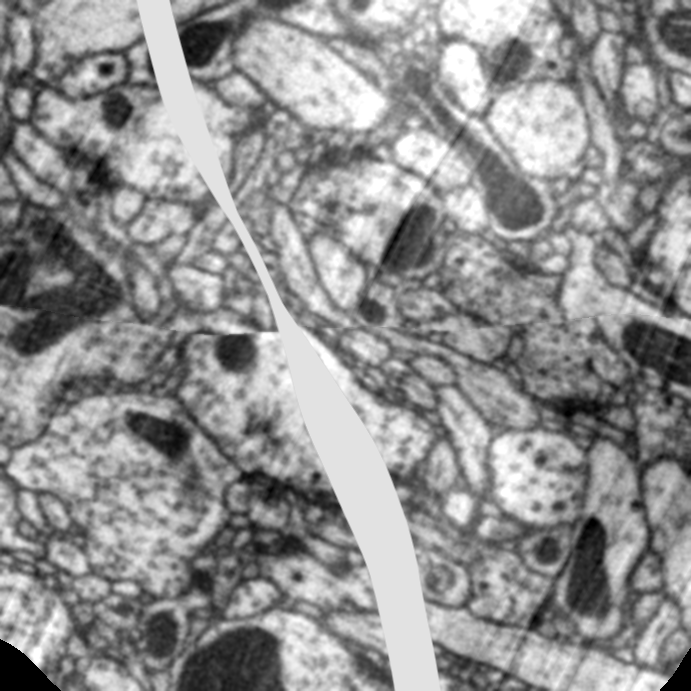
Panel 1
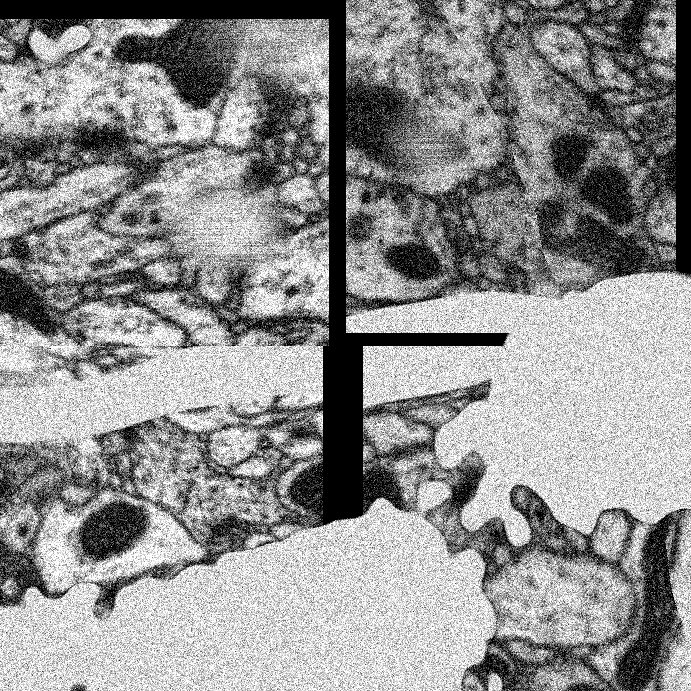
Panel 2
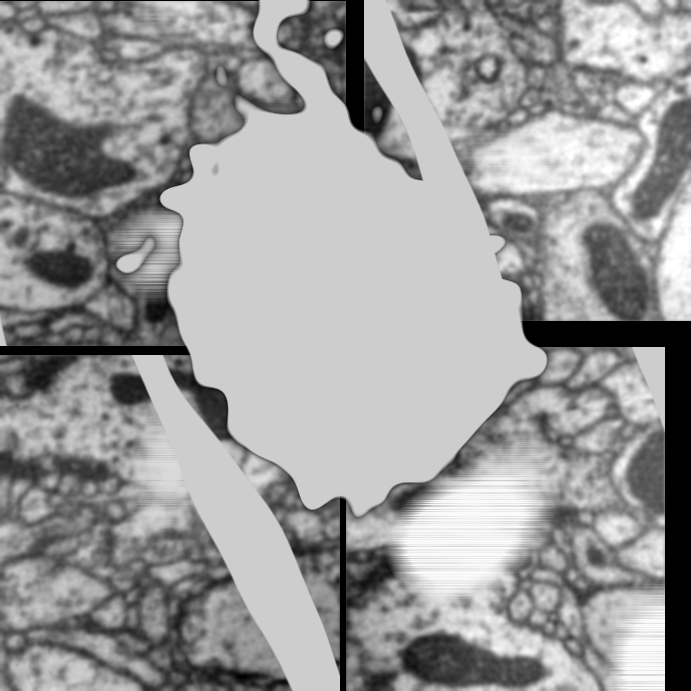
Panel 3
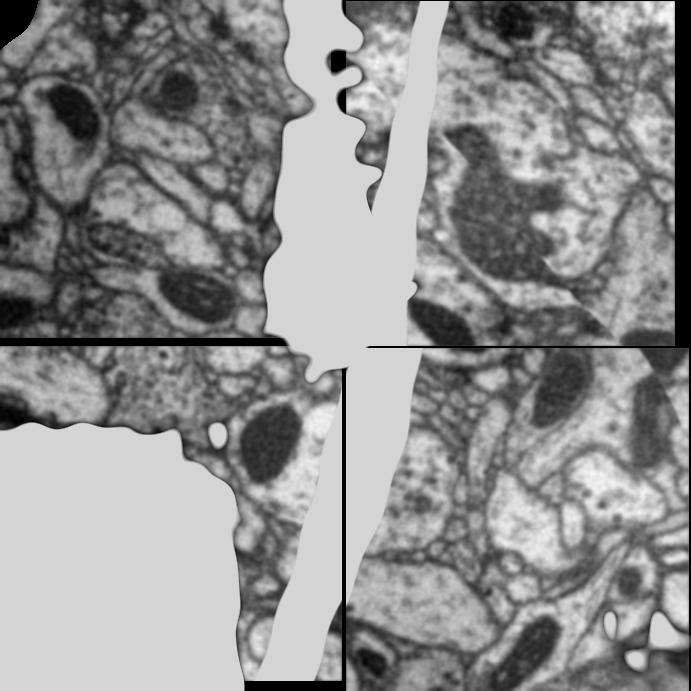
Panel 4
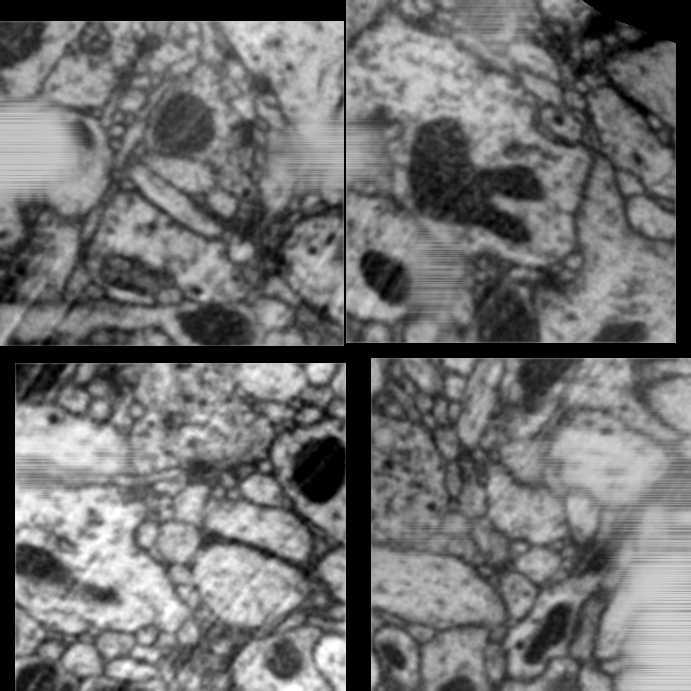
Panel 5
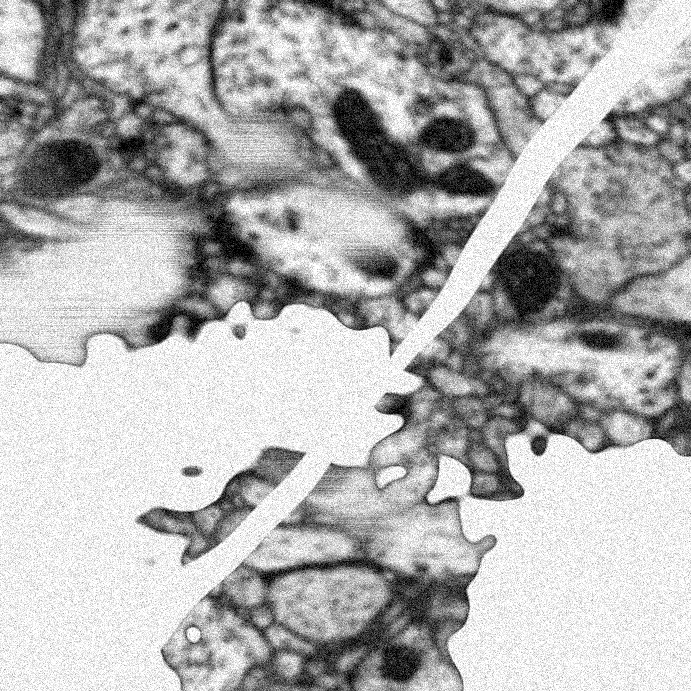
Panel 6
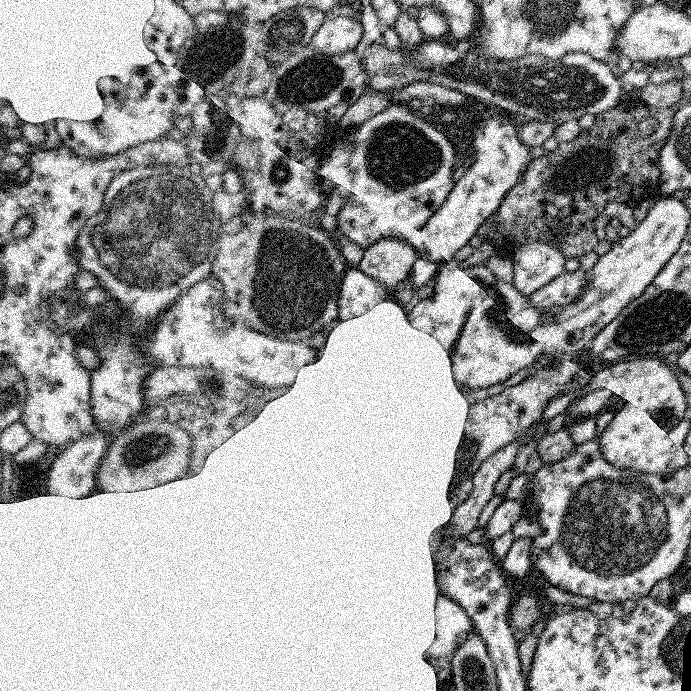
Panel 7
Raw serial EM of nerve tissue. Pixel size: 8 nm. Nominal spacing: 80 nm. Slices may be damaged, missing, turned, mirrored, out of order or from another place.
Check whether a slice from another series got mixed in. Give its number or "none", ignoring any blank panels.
7

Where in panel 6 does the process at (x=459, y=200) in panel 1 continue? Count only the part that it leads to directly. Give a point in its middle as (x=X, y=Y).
(x=258, y=494)

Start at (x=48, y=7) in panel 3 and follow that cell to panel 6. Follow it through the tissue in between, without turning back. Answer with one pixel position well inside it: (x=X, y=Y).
(x=396, y=0)

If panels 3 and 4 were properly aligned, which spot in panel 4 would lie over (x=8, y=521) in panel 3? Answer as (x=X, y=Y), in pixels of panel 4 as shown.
(x=150, y=48)

